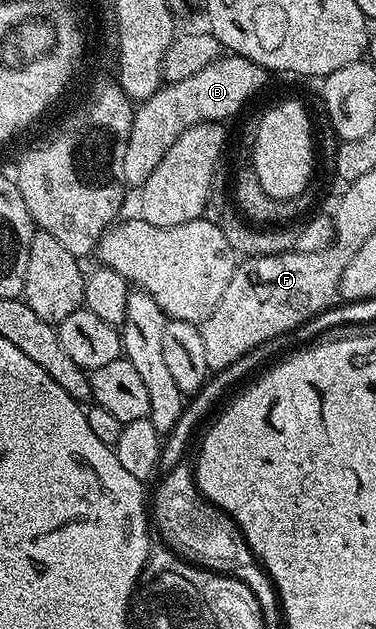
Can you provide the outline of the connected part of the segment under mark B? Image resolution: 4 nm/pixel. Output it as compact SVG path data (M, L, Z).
M223 55L208 67L204 67L204 71L196 71L196 75L191 75L189 79L163 84L161 89L135 108L132 135L128 135L128 148L124 150L122 180L130 187L142 186L148 179L148 175L156 171L156 163L164 159L168 147L176 143L180 134L205 121L229 122L229 117L236 116L245 107L249 97L254 97L261 91L266 77L268 77L267 70L260 68L256 63L237 55Z

